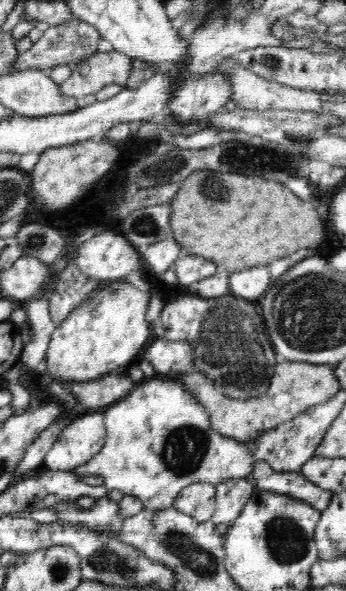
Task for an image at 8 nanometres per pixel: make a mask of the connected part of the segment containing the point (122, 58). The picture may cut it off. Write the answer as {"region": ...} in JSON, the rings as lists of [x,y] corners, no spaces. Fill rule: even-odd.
{"region":[[[116,49],[90,55],[71,65],[70,78],[60,84],[60,91],[62,95],[82,100],[88,94],[95,95],[109,84],[124,87],[134,61]]]}

